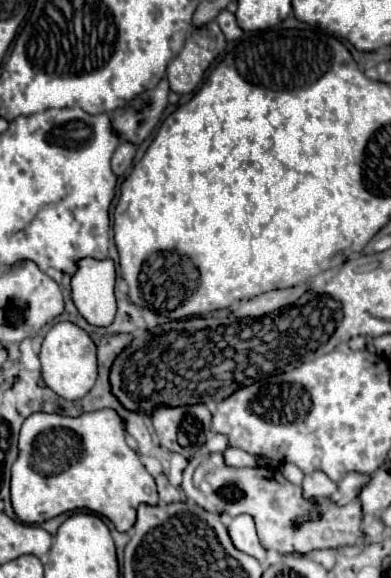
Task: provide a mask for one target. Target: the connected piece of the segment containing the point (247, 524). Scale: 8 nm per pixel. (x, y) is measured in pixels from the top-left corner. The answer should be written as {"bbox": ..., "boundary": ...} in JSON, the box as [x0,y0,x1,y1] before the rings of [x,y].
{"bbox":[227,514,265,562],"boundary":[[[241,514],[241,516],[235,516],[231,520],[231,524],[227,526],[227,532],[235,544],[237,550],[257,558],[259,562],[265,560],[265,548],[259,544],[259,538],[257,538],[257,532],[255,532],[255,522],[253,522],[253,516],[249,514]]]}

